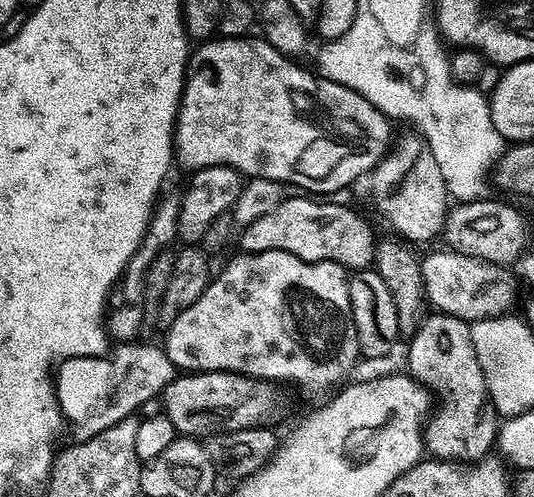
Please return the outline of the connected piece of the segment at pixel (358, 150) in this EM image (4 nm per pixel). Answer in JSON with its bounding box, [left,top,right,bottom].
[173,35,393,195]

